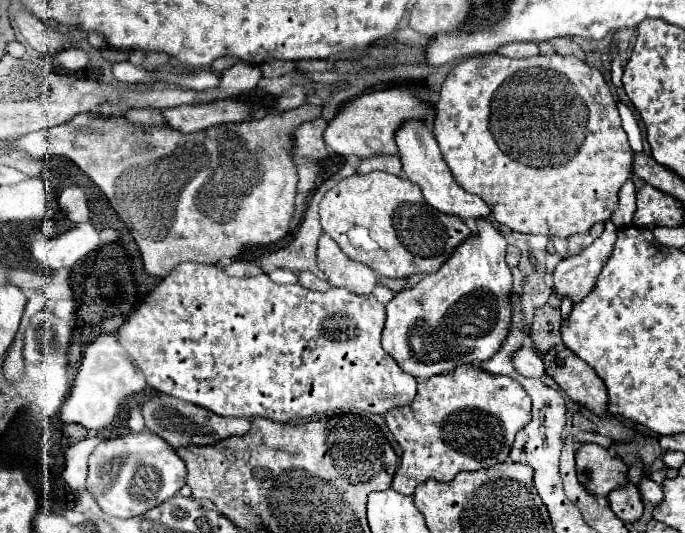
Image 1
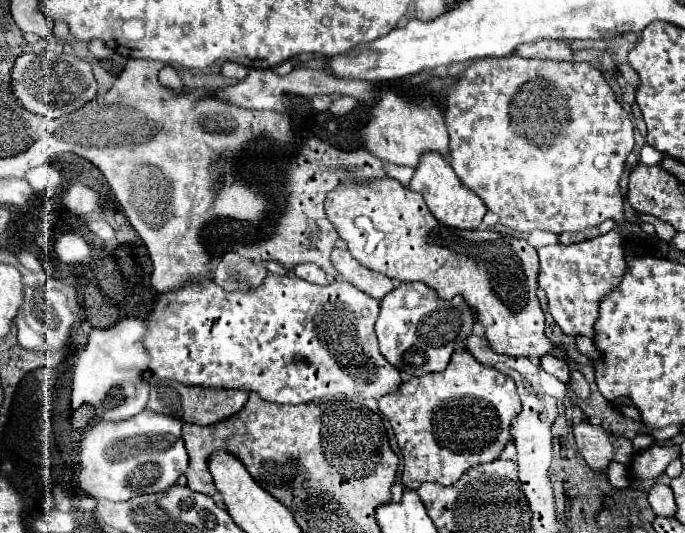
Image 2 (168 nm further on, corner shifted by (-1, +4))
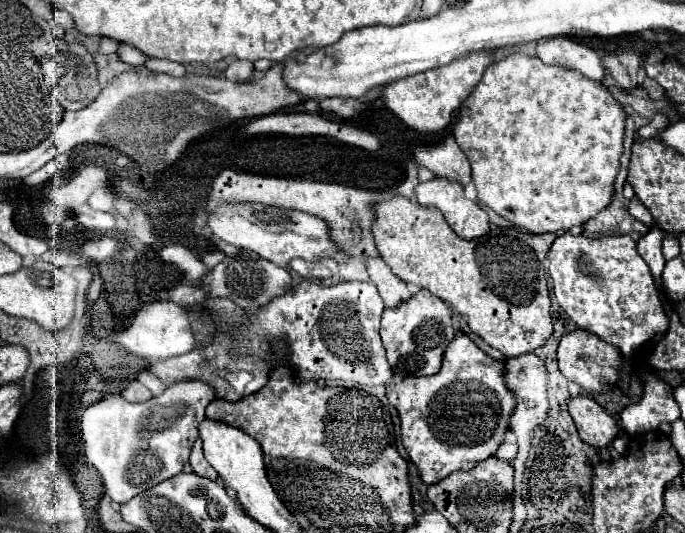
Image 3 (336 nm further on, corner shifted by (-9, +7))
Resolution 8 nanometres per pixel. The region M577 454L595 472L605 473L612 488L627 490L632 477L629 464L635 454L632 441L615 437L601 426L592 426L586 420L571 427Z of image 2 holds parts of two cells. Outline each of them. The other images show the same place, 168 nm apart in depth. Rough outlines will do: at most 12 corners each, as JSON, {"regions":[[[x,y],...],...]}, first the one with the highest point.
{"regions":[[[586,420],[571,427],[577,454],[595,472],[632,463],[632,441]],[[611,462],[605,470],[616,490],[627,490],[632,477],[629,465]]]}

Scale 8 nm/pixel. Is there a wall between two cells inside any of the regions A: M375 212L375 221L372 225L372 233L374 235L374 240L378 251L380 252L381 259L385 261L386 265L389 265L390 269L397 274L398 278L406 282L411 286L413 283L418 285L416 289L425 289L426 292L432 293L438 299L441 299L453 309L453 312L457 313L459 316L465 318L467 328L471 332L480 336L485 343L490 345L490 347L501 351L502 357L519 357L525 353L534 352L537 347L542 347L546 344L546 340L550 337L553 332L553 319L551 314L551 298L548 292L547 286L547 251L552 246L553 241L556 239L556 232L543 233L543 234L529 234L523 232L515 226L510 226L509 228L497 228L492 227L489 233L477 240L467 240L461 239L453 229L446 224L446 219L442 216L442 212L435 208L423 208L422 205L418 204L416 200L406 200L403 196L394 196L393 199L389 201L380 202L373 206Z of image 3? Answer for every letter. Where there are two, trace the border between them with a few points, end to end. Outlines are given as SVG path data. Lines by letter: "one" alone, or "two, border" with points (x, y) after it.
A: one

